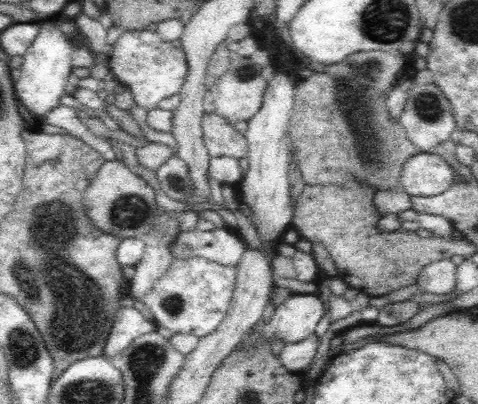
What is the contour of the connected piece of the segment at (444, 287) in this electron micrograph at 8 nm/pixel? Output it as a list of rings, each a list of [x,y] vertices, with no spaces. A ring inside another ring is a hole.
[[[443,258],[427,264],[415,278],[415,283],[420,286],[420,290],[446,296],[446,293],[456,290],[456,274],[456,263]]]

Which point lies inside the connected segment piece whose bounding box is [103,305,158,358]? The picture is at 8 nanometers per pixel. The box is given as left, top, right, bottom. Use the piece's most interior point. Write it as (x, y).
(129, 323)

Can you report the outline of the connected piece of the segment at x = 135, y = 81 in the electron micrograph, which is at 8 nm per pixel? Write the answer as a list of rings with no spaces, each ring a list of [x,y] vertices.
[[[147,29],[122,31],[106,65],[120,83],[130,87],[136,106],[147,112],[157,108],[163,99],[178,94],[189,70],[181,39],[163,41]]]

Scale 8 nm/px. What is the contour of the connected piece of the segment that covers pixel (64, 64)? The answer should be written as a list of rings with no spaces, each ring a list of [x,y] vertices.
[[[43,20],[40,23],[40,30],[24,52],[21,64],[21,76],[14,84],[16,99],[25,106],[32,116],[38,120],[44,119],[48,112],[60,107],[60,100],[65,96],[69,74],[73,70],[71,56],[74,46],[60,32],[57,24],[50,20]]]

